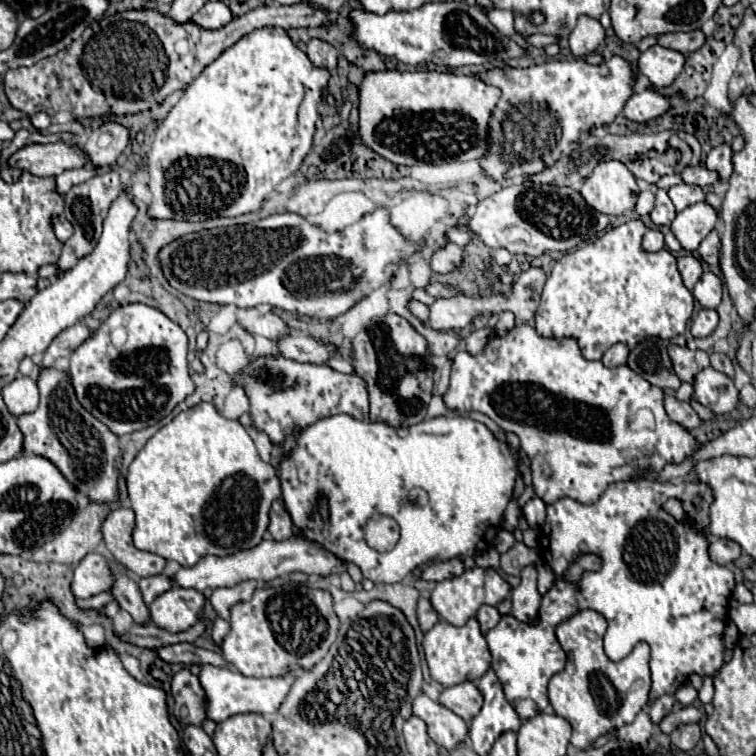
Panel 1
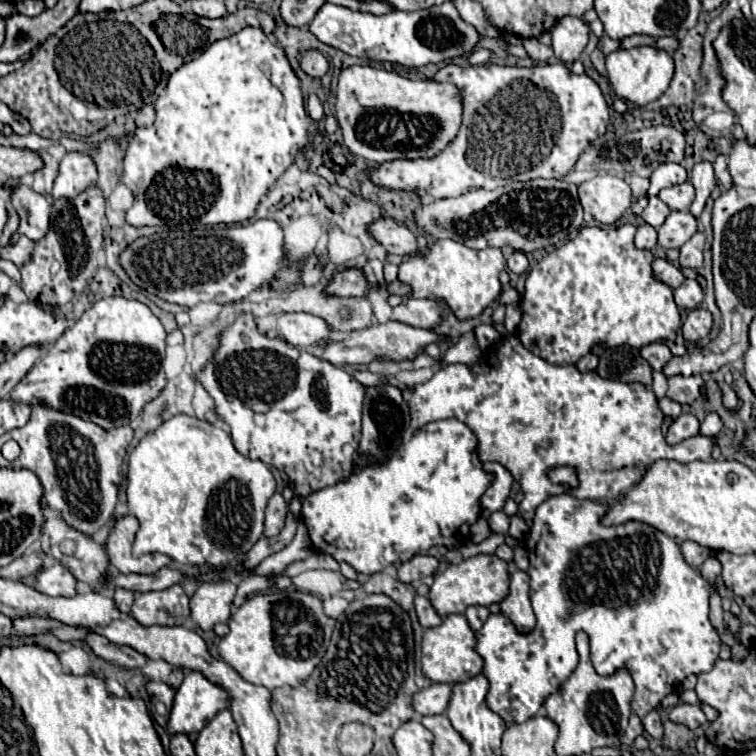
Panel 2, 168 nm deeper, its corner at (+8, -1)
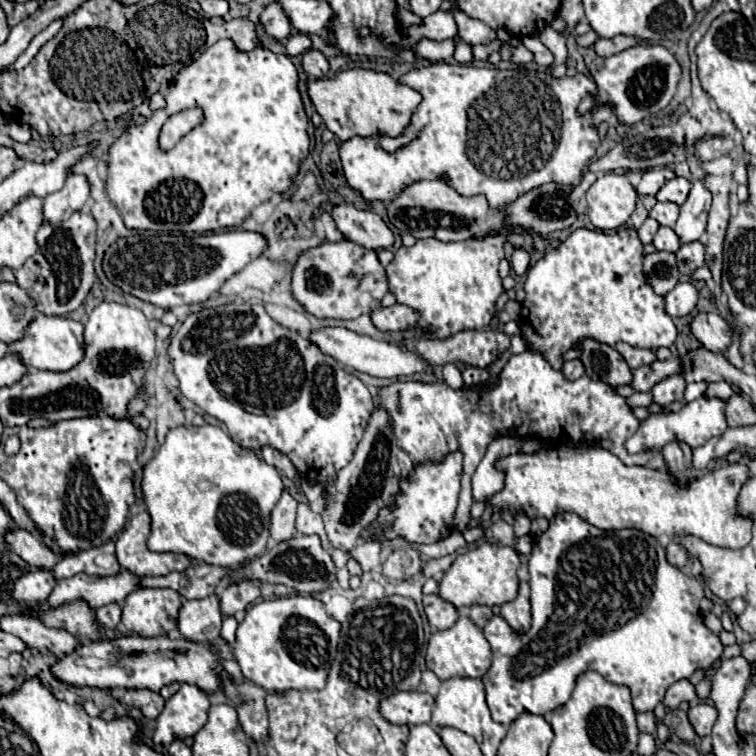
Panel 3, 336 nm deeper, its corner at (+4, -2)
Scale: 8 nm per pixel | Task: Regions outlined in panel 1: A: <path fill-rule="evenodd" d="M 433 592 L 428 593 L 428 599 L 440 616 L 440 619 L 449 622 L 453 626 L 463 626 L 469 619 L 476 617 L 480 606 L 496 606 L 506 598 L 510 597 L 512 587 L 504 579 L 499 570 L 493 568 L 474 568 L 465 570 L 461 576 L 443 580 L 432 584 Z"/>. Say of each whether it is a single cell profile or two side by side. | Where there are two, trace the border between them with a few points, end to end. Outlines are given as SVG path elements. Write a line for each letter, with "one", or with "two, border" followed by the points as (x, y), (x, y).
A: one

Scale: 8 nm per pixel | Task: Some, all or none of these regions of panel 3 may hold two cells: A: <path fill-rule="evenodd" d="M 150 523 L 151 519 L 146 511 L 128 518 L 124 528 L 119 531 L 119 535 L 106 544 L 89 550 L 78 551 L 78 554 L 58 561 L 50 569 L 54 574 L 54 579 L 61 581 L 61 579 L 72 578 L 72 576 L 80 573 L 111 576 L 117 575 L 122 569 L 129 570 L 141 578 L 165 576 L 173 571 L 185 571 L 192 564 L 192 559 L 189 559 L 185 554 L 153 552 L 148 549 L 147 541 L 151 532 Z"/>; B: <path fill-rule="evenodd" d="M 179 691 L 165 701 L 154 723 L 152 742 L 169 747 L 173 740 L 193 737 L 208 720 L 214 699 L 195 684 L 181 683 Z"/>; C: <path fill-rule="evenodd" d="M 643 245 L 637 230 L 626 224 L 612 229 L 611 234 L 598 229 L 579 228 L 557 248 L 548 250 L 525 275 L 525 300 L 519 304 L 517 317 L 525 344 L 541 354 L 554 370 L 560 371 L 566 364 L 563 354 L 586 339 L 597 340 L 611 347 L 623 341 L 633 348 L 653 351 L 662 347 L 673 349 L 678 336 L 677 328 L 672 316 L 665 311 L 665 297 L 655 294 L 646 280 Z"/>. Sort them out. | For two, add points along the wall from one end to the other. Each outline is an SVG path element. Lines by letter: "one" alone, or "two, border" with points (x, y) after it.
A: two, border (114, 538), (115, 556), (122, 568)
B: one
C: one

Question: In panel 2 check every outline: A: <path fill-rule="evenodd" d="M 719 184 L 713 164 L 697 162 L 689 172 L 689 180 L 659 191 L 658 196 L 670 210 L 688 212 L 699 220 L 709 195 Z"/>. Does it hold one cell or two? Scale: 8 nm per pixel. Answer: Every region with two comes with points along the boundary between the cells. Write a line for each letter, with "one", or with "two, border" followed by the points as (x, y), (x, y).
A: two, border (689, 179), (693, 188), (693, 198), (689, 203), (688, 211)

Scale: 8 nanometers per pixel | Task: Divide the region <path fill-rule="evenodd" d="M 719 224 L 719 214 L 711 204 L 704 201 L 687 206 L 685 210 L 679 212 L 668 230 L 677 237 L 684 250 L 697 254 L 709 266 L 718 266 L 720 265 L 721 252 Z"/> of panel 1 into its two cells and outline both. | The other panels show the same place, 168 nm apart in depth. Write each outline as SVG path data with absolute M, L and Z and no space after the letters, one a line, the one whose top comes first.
M704 201L679 212L668 230L677 237L684 250L696 254L703 239L719 224L719 214L711 204Z
M716 228L709 232L709 235L703 239L701 245L699 245L696 254L700 259L704 260L709 266L720 265L720 252L721 252L721 230Z

